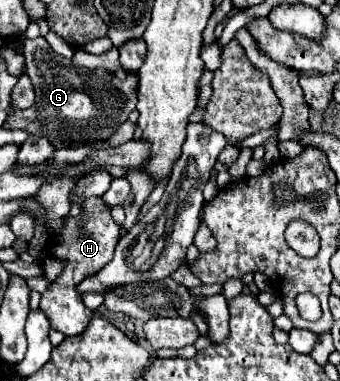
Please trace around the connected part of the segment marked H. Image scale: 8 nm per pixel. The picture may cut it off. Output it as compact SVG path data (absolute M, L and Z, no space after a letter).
M98 196L86 198L82 202L82 214L68 216L64 228L56 236L50 236L50 240L46 242L46 252L64 262L60 276L46 288L46 292L42 292L40 300L40 308L50 320L50 328L60 330L66 336L78 336L88 328L88 322L92 320L94 312L84 306L82 294L76 290L76 286L84 278L102 270L112 260L118 240L120 240L120 224L114 222L110 208L106 208L104 200Z

